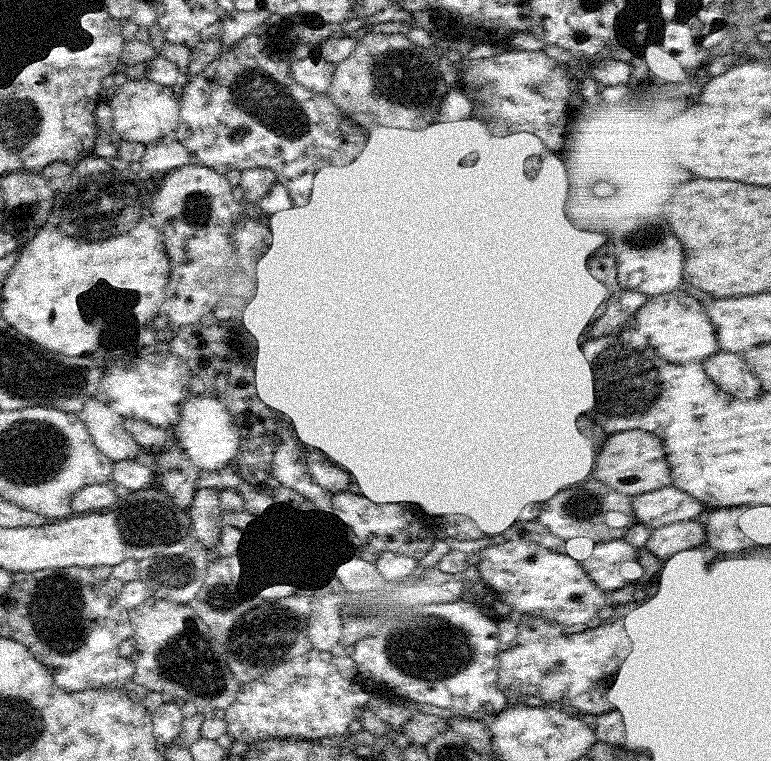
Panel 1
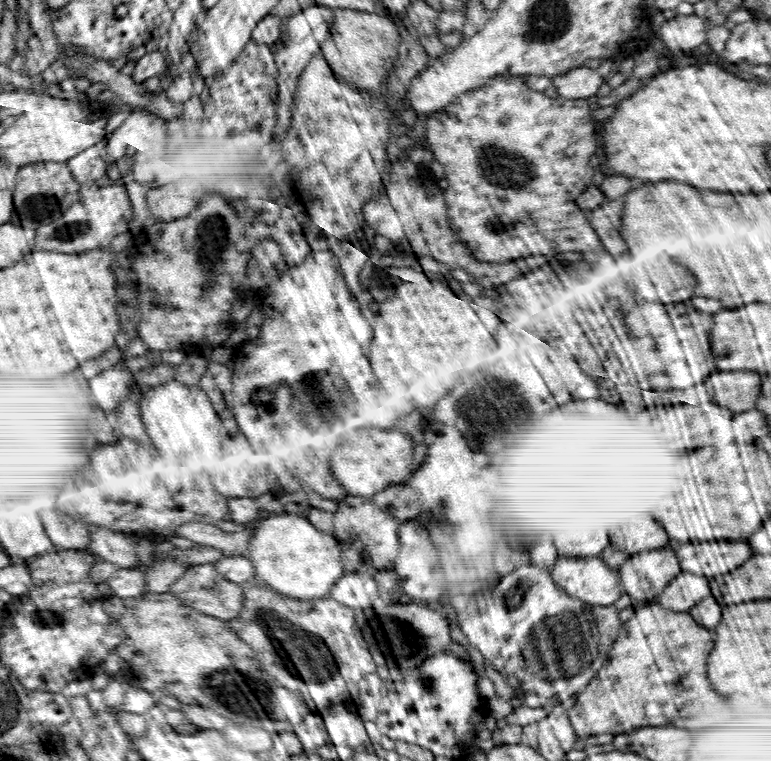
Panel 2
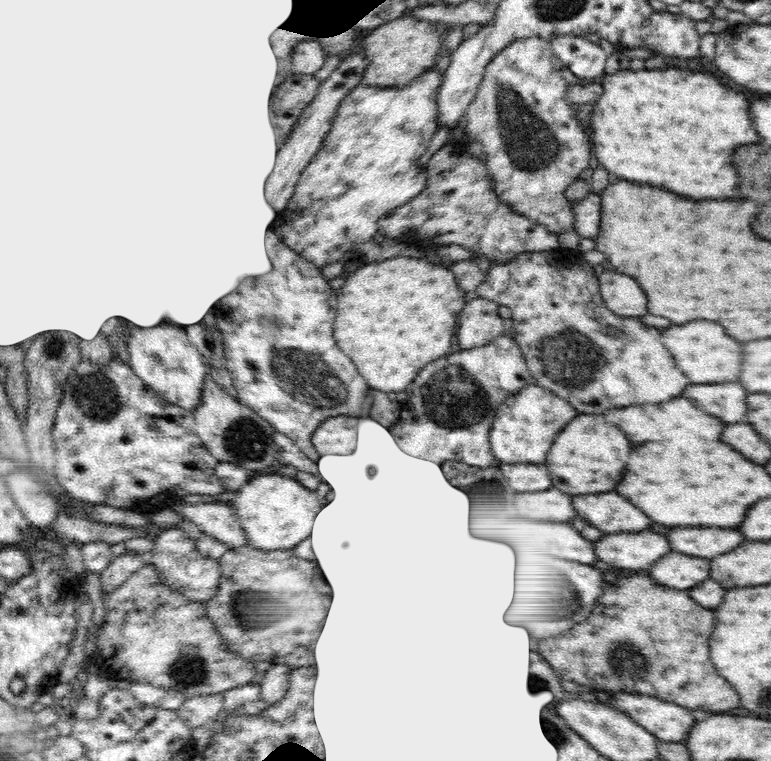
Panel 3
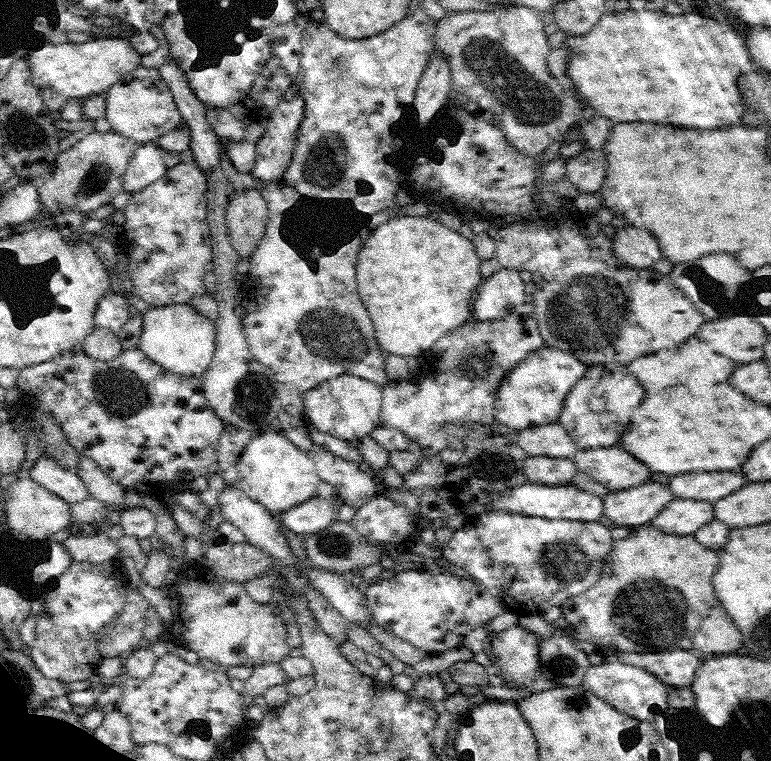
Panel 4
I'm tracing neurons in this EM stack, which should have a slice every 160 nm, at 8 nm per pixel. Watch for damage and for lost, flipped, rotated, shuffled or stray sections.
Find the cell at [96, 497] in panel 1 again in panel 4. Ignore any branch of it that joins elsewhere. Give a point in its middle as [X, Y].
[47, 472]

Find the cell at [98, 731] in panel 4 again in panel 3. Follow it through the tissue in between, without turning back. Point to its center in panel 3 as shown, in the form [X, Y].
[66, 750]

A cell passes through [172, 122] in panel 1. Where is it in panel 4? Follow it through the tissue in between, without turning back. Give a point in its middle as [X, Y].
[142, 107]

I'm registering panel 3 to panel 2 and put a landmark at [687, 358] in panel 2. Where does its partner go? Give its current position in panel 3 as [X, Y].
[666, 369]

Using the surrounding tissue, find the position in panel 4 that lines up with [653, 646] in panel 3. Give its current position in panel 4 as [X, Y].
[669, 594]

